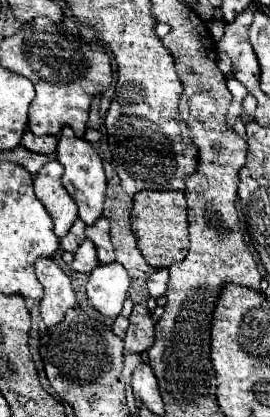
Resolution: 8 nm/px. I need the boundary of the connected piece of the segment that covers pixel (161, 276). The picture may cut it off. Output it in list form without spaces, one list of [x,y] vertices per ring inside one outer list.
[[[161,268],[161,270],[155,270],[149,278],[147,278],[147,288],[149,288],[149,294],[151,294],[151,300],[147,302],[149,308],[155,308],[155,298],[163,296],[165,290],[167,290],[167,268]]]

